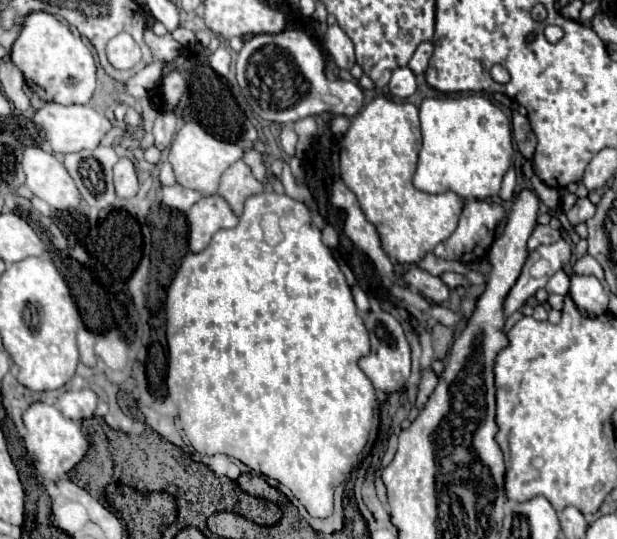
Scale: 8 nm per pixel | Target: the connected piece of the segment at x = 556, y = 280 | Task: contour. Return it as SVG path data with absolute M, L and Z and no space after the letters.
M558 271L550 277L550 281L546 283L546 291L548 293L558 293L558 295L566 295L570 291L570 277L564 271Z

